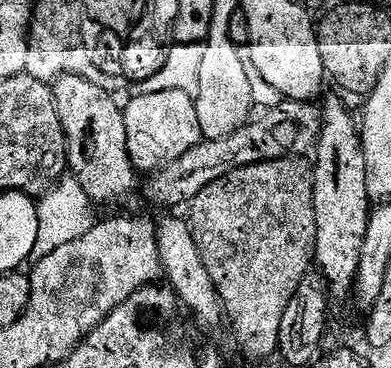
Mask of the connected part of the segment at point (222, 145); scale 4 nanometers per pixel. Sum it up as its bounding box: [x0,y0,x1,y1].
[142,100,324,208]

